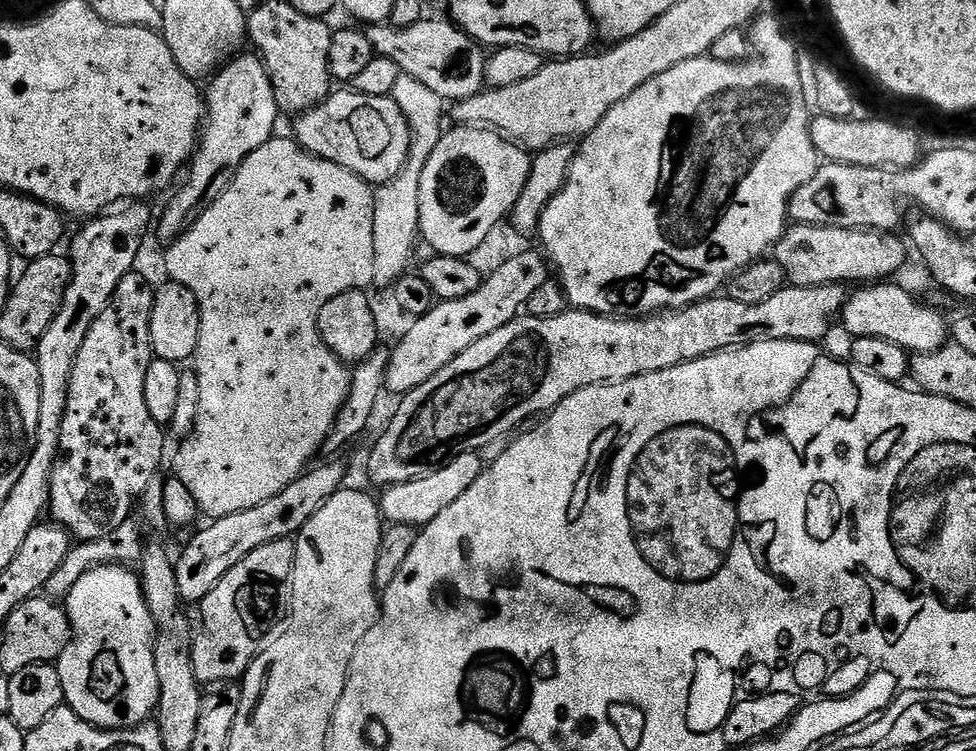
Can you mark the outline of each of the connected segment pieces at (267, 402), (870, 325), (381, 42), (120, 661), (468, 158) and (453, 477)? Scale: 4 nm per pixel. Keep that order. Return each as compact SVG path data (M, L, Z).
M273 138L258 146L254 154L244 159L223 194L199 213L196 221L180 237L167 245L168 253L164 256L167 279L173 284L186 286L186 290L194 294L200 311L198 350L194 357L198 378L198 418L194 430L189 436L183 437L181 444L184 445L176 452L174 476L182 482L182 486L186 486L186 490L190 490L194 502L198 502L201 513L205 517L208 515L209 521L226 518L226 514L239 514L242 510L250 510L274 498L274 494L282 494L282 490L286 490L290 482L304 475L309 465L317 459L316 451L319 453L323 449L326 438L346 402L352 378L349 365L339 360L330 350L330 346L326 346L318 330L318 314L322 306L338 298L338 294L359 292L373 287L375 197L373 185L358 174L346 170L346 166L338 166L329 160L311 156L295 139Z
M872 282L860 286L856 293L849 295L844 301L842 320L849 337L886 338L886 342L894 342L909 354L921 352L937 352L950 340L950 324L936 308L915 300L910 293L896 282Z
M425 18L405 28L393 28L391 23L385 22L371 25L367 33L375 55L390 58L390 62L400 67L403 75L422 82L422 86L434 90L434 94L446 102L465 100L485 87L484 75L488 65L485 53L451 19Z
M119 562L100 564L82 574L66 597L68 621L72 623L72 638L55 661L62 678L64 704L96 728L119 730L136 728L155 713L158 702L158 673L154 670L156 623L146 606L140 577L131 567Z
M452 126L422 170L420 234L438 256L468 258L486 234L511 213L526 186L532 156L520 145L483 126Z
M463 452L454 458L442 470L434 470L434 474L426 474L426 478L414 478L410 482L401 484L390 484L383 489L384 497L379 497L380 515L388 524L405 524L414 529L421 529L425 524L434 522L446 506L458 502L474 482L478 482L480 473L484 471L485 461L480 461L481 457L475 452Z

